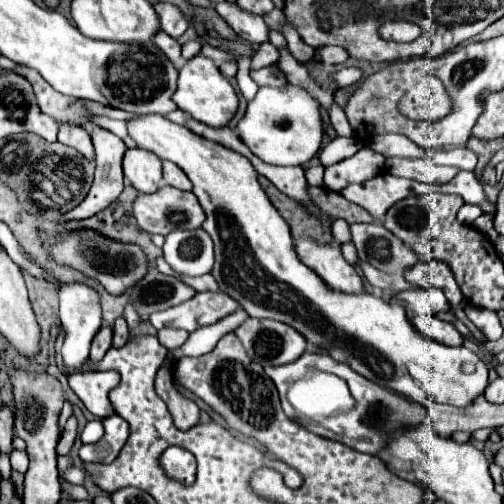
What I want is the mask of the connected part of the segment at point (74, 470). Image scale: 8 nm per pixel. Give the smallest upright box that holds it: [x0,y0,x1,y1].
[64,467,86,485]

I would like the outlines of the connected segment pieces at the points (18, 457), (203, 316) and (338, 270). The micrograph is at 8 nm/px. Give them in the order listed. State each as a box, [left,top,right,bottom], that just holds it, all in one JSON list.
[[10,451,28,473],[150,291,240,331],[298,239,366,293]]

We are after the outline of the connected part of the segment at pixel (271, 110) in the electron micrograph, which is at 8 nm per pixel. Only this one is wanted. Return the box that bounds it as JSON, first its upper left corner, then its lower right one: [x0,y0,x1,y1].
[236,83,322,165]

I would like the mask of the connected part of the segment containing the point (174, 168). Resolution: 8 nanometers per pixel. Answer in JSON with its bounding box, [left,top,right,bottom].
[134,161,204,235]

